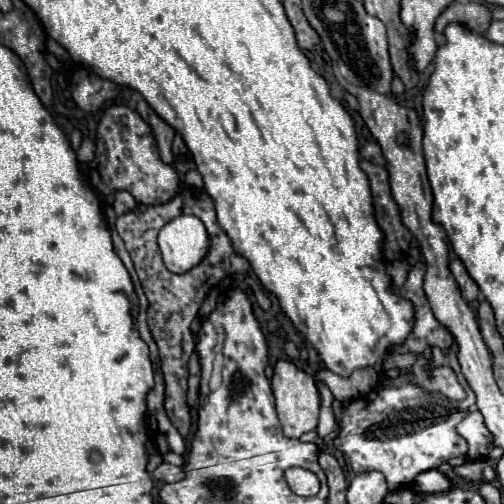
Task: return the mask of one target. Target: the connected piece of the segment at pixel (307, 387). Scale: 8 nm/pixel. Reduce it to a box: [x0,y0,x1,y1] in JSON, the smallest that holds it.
[272,360,320,438]

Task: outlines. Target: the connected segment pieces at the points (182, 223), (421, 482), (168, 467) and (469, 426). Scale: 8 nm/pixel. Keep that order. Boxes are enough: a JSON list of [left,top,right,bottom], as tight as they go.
[[158,215,208,272],[416,470,452,494],[152,462,184,482],[456,406,492,458]]

